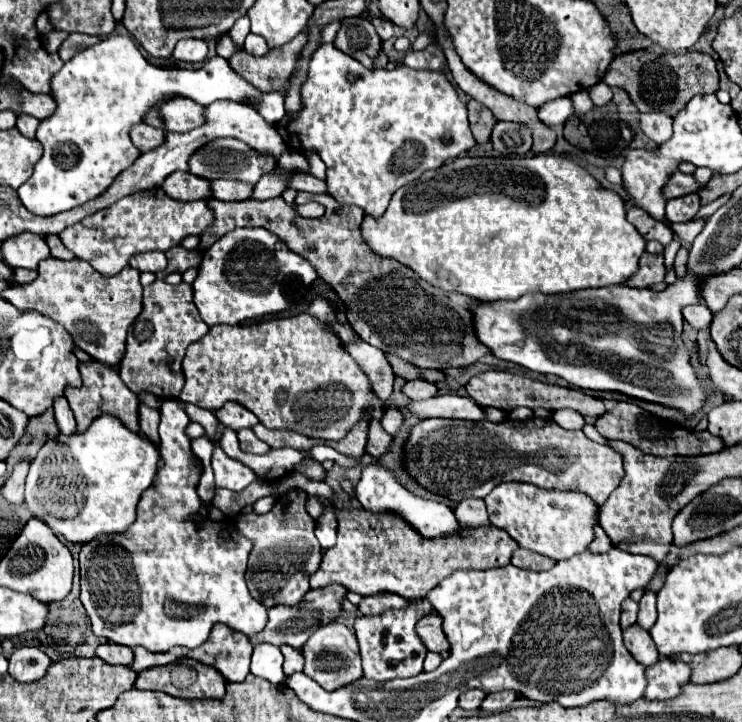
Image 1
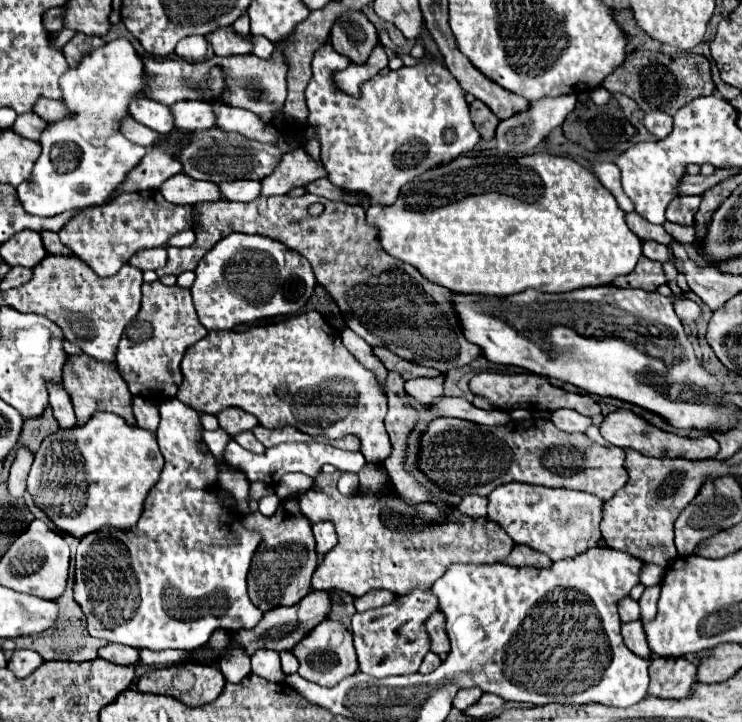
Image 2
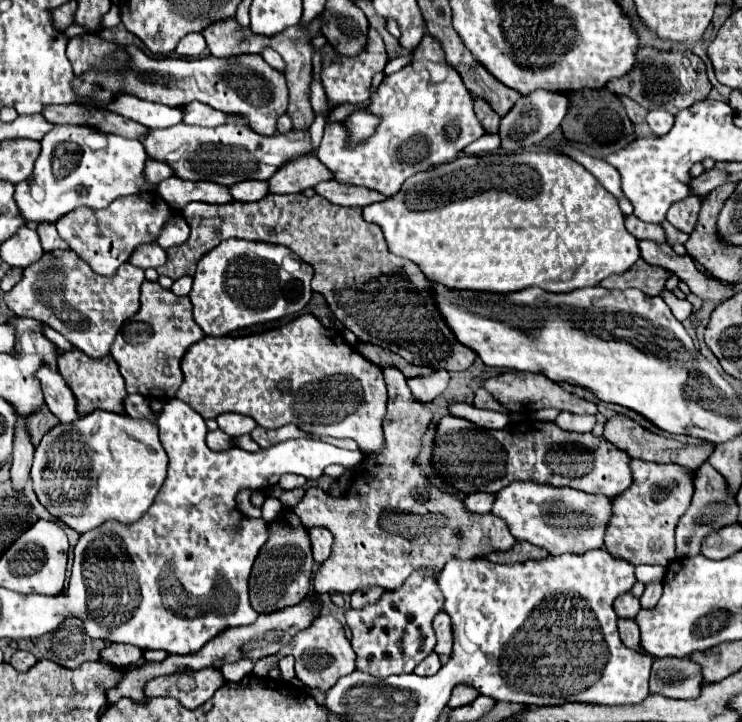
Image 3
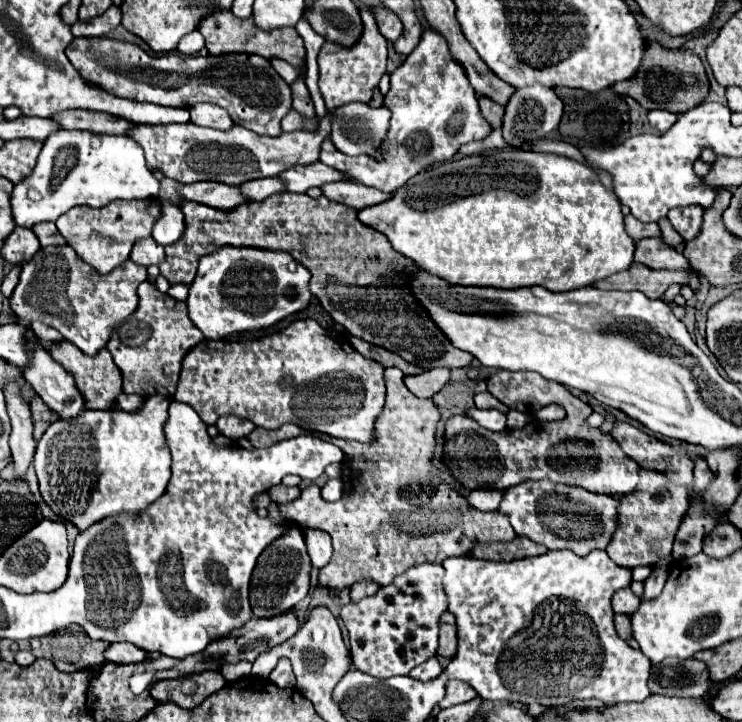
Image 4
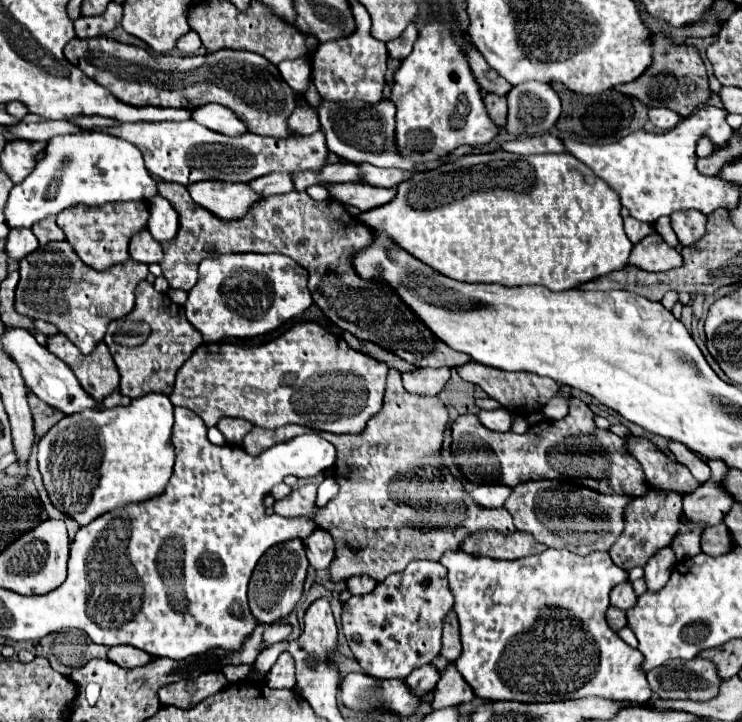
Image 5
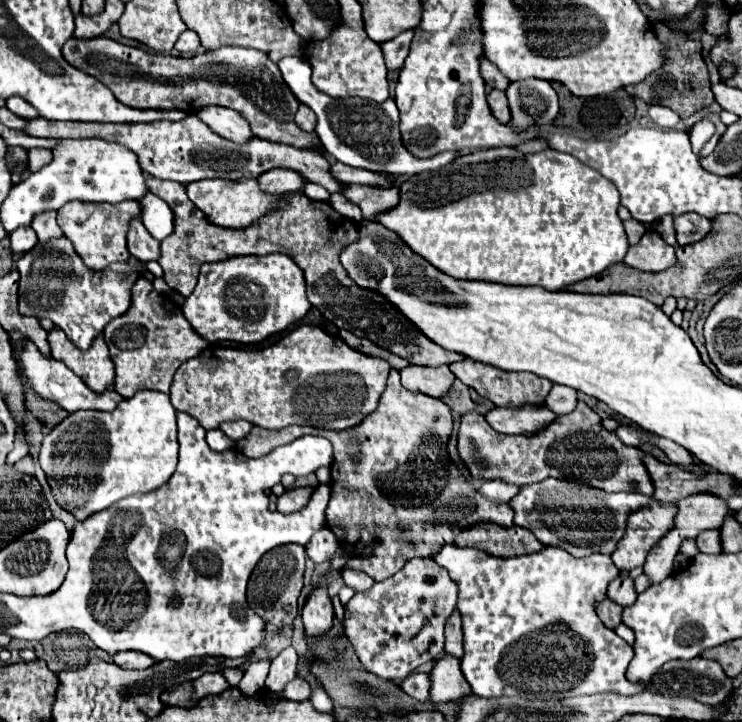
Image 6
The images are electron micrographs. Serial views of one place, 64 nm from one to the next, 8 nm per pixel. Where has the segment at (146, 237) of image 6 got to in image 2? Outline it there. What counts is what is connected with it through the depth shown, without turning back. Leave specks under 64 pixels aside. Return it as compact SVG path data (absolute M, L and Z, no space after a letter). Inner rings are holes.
M152 248L152 250L136 252L136 256L132 256L130 264L142 272L144 270L158 270L166 264L166 248Z

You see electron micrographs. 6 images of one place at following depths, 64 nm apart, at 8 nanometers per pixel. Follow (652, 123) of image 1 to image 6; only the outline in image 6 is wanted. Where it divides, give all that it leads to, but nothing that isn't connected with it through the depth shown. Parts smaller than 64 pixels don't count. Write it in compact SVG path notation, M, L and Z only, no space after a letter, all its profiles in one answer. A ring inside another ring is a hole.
M650 106L648 114L660 128L674 128L680 124L680 116L666 106Z

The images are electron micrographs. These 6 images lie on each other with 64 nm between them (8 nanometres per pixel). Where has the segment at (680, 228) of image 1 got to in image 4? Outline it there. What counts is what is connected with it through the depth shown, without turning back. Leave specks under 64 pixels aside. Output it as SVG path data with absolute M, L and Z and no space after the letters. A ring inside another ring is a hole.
M664 218L664 220L658 220L658 226L660 226L660 230L662 230L662 238L664 238L664 242L668 242L668 246L678 246L678 244L682 244L682 238L678 236L678 232L672 228L672 224Z

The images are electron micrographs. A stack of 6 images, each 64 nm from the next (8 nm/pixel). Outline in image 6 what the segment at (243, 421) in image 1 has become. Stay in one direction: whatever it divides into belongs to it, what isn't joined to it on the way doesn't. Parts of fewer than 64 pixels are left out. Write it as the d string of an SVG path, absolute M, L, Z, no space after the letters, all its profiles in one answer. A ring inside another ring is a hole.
M236 420L236 422L224 422L224 424L220 424L220 428L226 432L228 438L232 438L234 442L238 442L238 440L242 440L244 436L248 436L248 432L252 430L252 424L250 424L250 422L240 422L240 420Z

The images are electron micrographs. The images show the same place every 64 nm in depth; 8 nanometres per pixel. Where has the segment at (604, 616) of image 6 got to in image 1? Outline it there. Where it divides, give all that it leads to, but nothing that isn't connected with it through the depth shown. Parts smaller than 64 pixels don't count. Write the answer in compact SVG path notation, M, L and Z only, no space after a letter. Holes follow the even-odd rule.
M632 624L632 626L624 628L624 646L644 666L654 664L660 658L656 646L652 644L650 634L644 628L640 628L638 624Z

